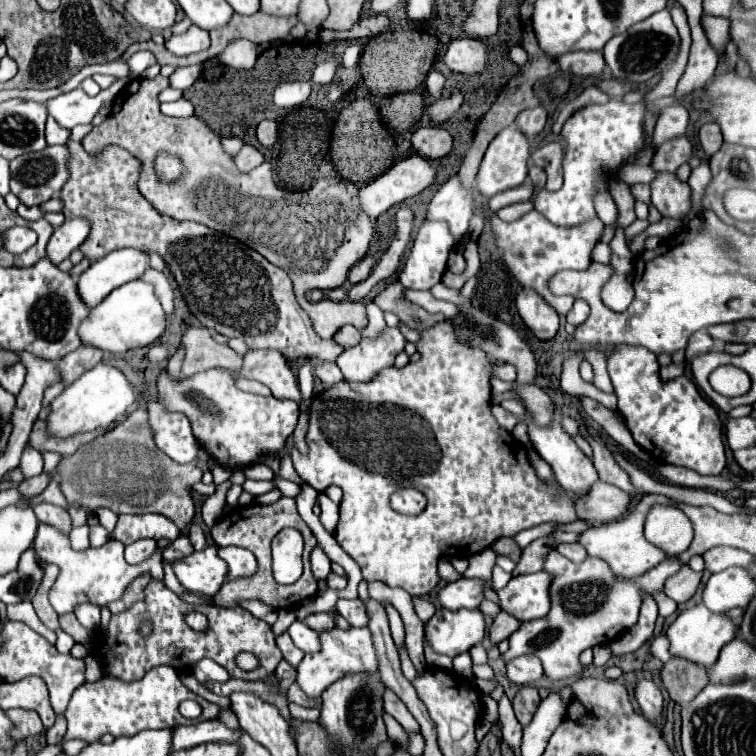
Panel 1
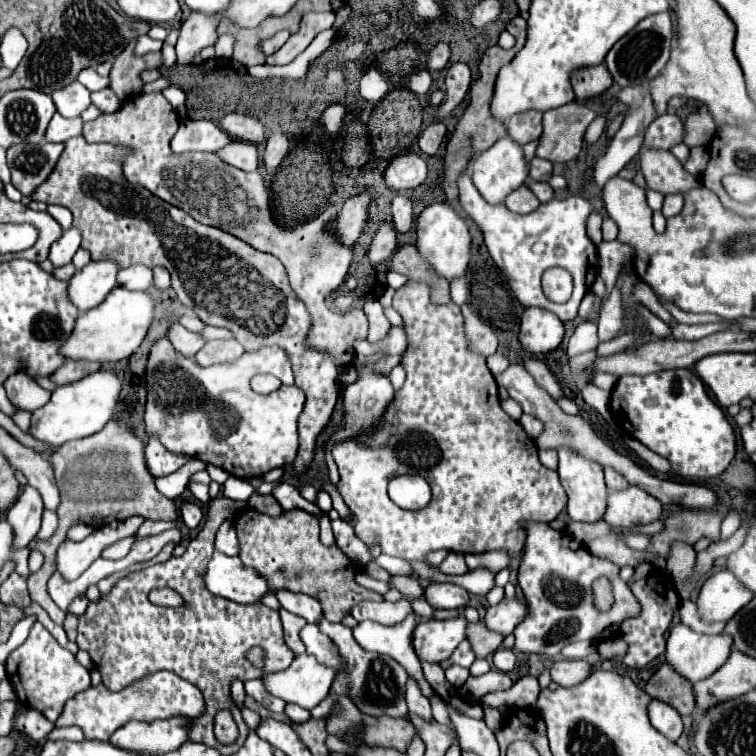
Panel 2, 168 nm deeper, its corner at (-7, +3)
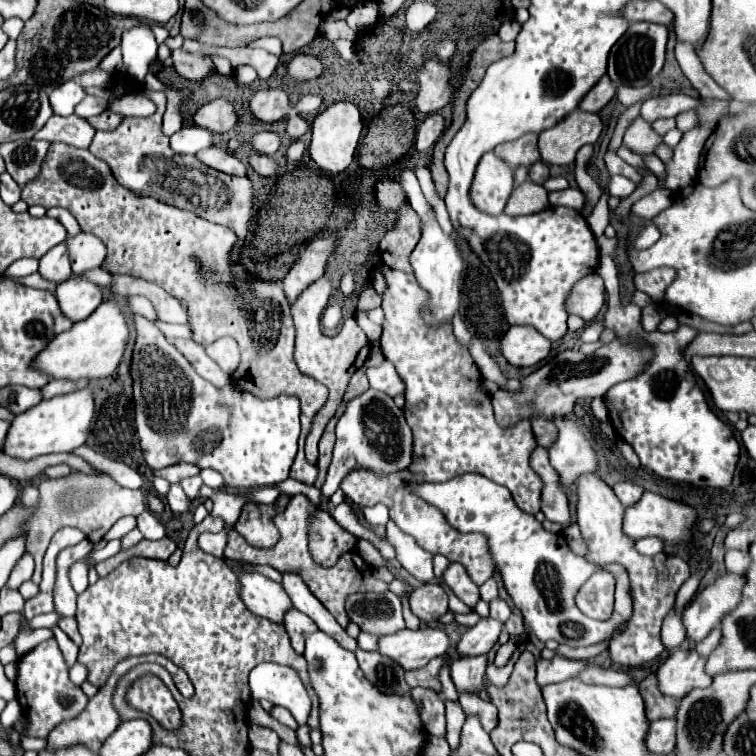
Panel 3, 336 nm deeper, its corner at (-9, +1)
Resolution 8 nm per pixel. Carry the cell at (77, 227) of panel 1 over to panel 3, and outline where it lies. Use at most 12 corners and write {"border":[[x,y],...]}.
{"border":[[66,241],[52,247],[38,273],[50,281],[66,281],[70,253]]}

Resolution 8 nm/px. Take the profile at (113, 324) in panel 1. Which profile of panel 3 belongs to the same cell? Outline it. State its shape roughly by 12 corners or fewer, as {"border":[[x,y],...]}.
{"border":[[106,299],[36,357],[54,379],[116,371],[130,329]]}

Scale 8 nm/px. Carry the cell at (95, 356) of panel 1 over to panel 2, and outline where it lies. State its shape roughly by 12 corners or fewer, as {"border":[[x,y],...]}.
{"border":[[64,361],[50,375],[56,385],[74,383],[94,371],[100,363]]}

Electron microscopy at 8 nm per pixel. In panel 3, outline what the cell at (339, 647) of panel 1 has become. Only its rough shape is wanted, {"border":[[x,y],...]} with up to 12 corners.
{"border":[[260,663],[250,691],[286,707],[300,725],[310,695],[292,667]]}

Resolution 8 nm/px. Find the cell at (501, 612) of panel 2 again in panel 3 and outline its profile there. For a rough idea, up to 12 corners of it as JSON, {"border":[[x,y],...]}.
{"border":[[480,619],[462,635],[458,655],[488,653],[504,623]]}

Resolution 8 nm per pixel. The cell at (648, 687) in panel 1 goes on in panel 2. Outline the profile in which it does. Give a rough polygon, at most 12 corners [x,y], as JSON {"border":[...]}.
{"border":[[658,699],[648,707],[652,727],[666,739],[682,735],[682,719],[674,707]]}

